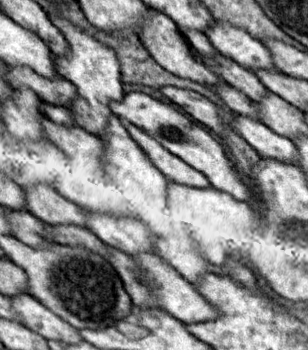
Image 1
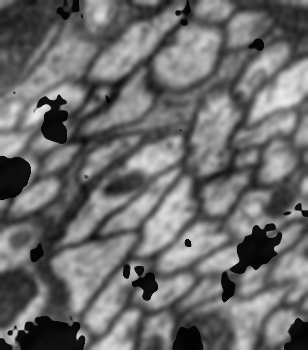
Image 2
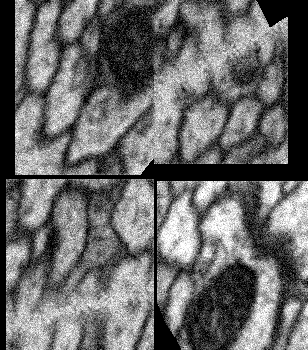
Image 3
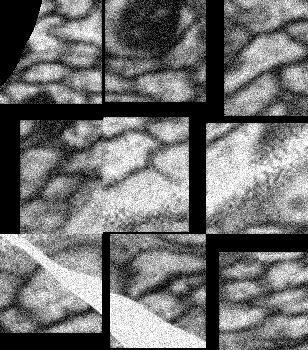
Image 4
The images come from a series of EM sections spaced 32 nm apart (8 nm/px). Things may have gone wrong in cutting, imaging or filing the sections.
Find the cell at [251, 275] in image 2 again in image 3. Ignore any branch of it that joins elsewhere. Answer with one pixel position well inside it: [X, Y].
[276, 120]

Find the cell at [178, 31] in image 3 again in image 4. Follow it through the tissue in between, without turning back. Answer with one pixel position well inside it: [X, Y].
[59, 186]

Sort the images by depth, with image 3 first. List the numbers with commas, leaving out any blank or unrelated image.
3, 1, 4, 2

